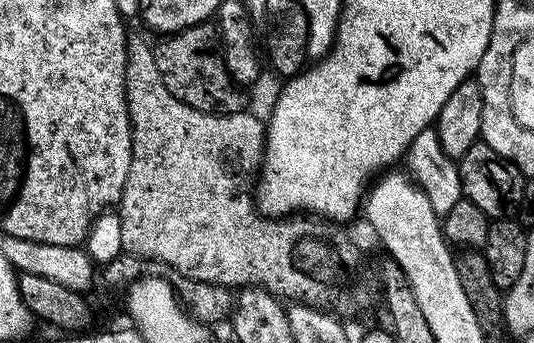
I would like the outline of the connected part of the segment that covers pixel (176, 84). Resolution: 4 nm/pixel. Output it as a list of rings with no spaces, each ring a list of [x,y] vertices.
[[[209,23],[193,24],[182,32],[167,35],[154,48],[156,70],[164,78],[164,86],[180,102],[201,112],[241,112],[247,107],[248,100],[242,97],[243,89],[232,86],[230,73],[226,69],[223,53],[220,51],[220,36]]]

